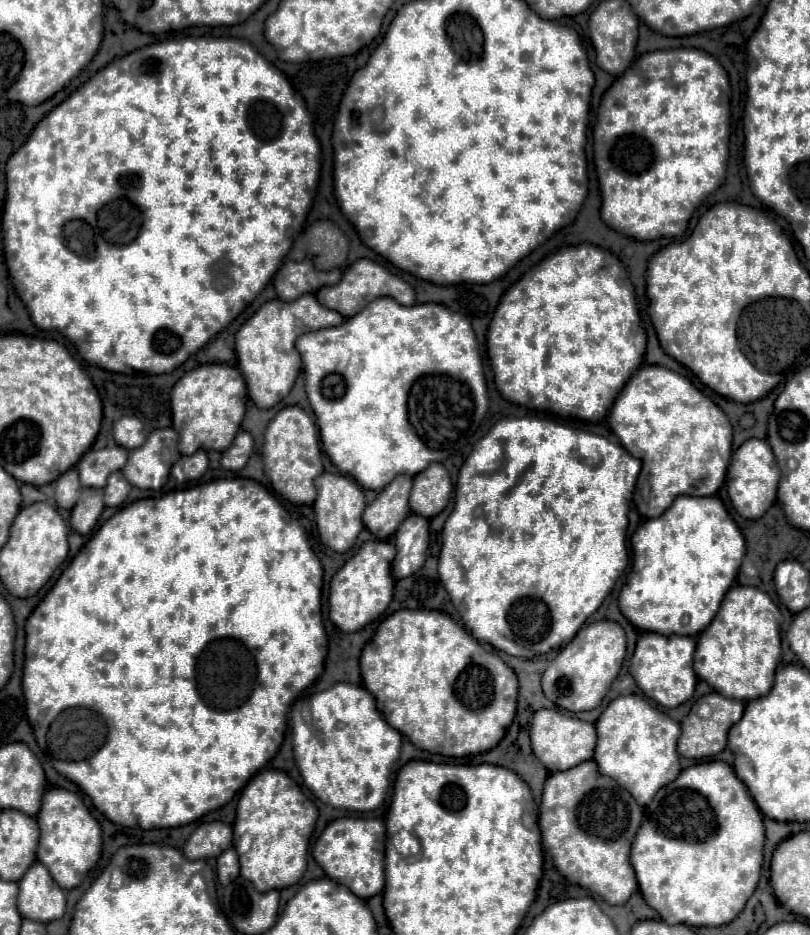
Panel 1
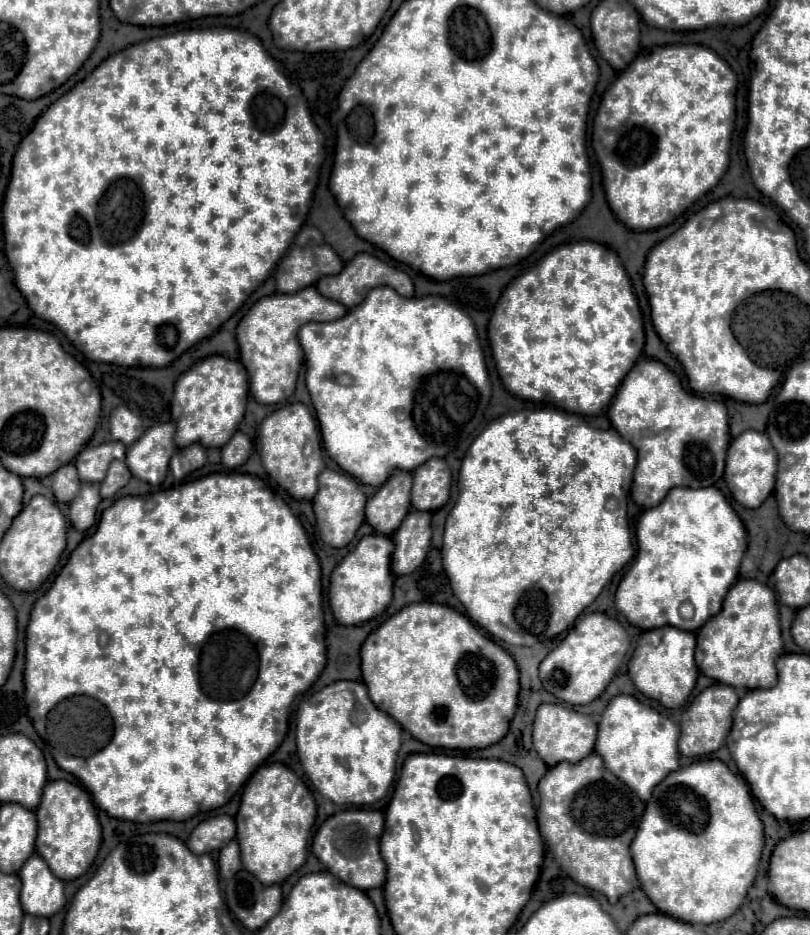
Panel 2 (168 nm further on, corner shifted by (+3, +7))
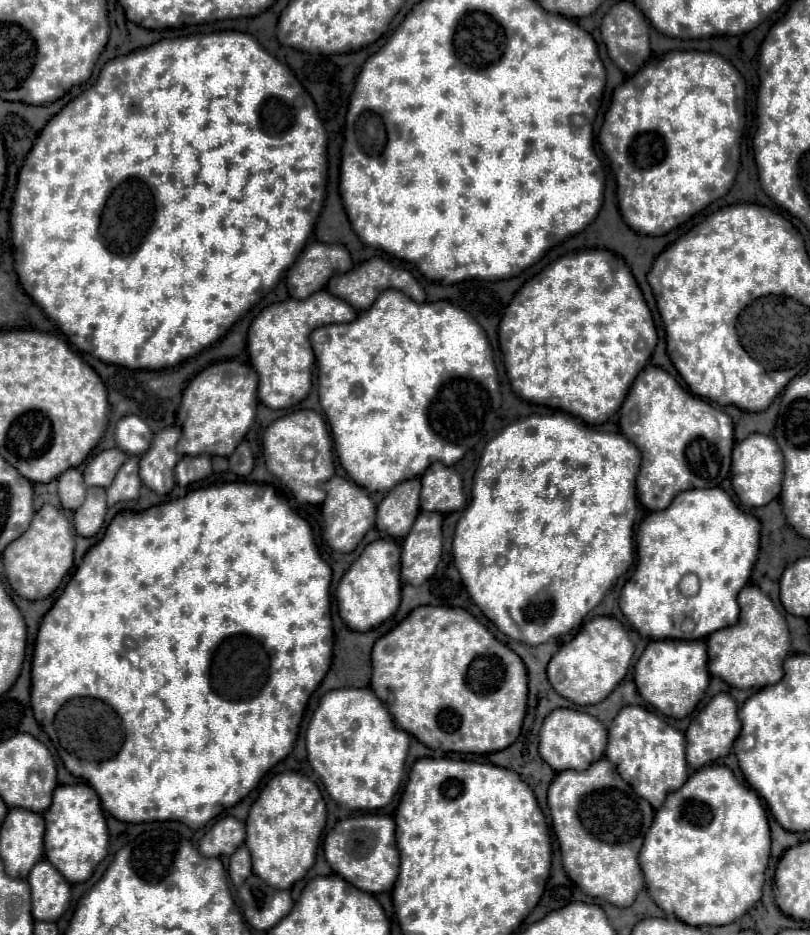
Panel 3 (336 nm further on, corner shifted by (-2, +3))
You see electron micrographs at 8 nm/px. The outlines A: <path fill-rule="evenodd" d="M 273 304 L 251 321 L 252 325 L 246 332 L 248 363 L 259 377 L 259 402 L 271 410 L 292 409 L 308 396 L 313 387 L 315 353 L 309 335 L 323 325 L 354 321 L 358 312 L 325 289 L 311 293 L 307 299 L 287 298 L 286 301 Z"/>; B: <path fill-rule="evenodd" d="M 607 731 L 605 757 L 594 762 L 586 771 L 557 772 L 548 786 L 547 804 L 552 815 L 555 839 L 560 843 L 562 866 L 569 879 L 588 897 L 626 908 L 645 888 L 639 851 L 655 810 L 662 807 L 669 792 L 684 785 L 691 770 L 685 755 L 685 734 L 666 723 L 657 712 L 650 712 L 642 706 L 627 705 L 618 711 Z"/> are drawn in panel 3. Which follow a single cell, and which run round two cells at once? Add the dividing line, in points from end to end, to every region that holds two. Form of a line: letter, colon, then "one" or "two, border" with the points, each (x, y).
A: one
B: two, border (605, 755), (614, 766), (618, 775), (655, 809)

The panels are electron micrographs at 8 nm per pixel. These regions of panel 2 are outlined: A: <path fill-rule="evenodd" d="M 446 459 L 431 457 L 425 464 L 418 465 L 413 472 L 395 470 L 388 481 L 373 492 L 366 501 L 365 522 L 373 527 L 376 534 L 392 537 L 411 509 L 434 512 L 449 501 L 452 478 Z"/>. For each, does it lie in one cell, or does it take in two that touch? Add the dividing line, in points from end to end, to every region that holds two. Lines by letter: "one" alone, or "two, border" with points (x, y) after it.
A: two, border (412, 472), (409, 495), (409, 505), (411, 508)

